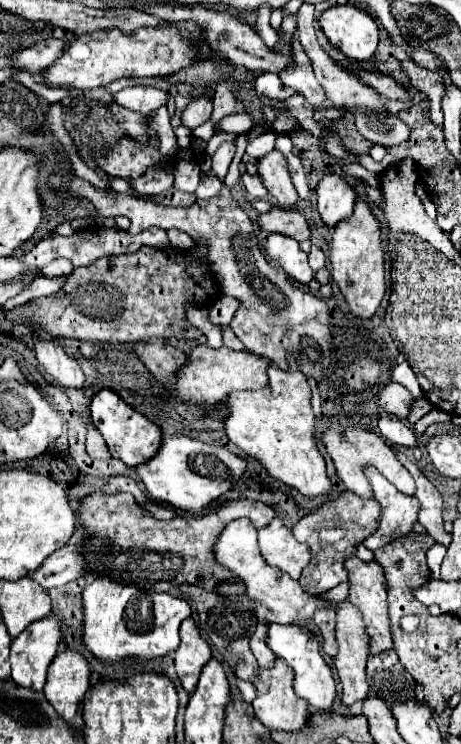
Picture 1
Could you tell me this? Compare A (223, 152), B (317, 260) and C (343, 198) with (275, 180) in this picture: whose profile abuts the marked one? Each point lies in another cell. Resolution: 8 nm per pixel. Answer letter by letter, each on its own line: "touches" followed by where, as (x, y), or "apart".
A: apart
B: apart
C: apart

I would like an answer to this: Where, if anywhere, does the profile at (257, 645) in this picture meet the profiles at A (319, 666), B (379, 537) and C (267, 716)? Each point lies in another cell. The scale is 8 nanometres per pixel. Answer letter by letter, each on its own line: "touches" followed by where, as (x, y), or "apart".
A: touches (268, 644)
B: apart
C: touches (269, 668)

